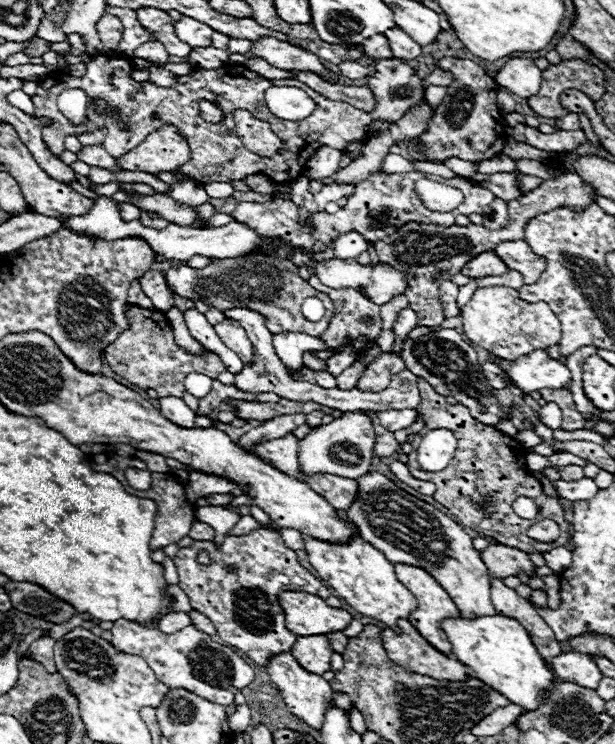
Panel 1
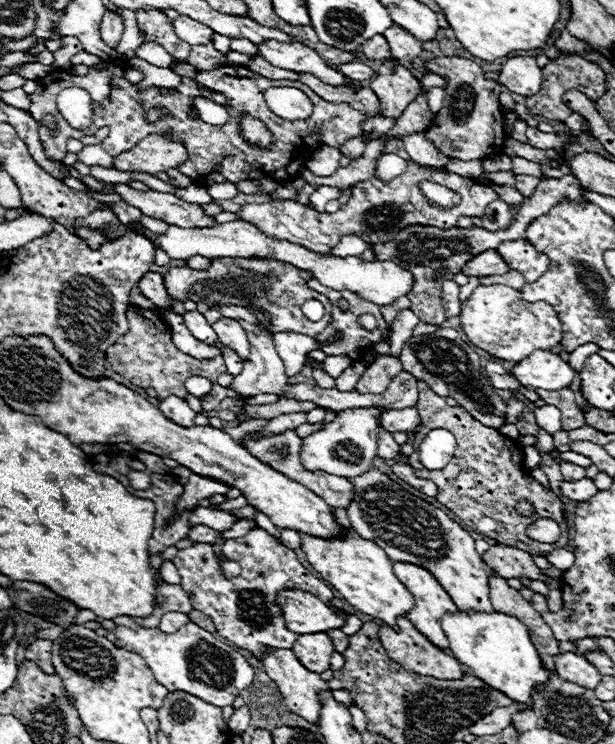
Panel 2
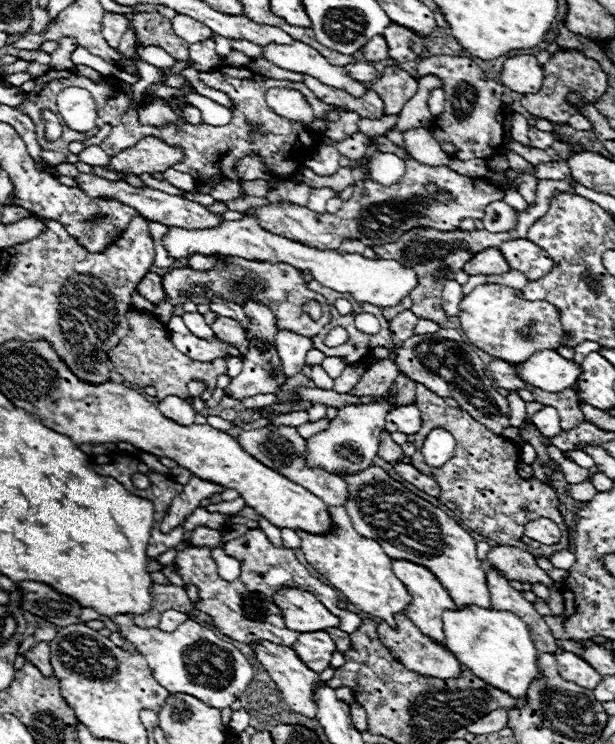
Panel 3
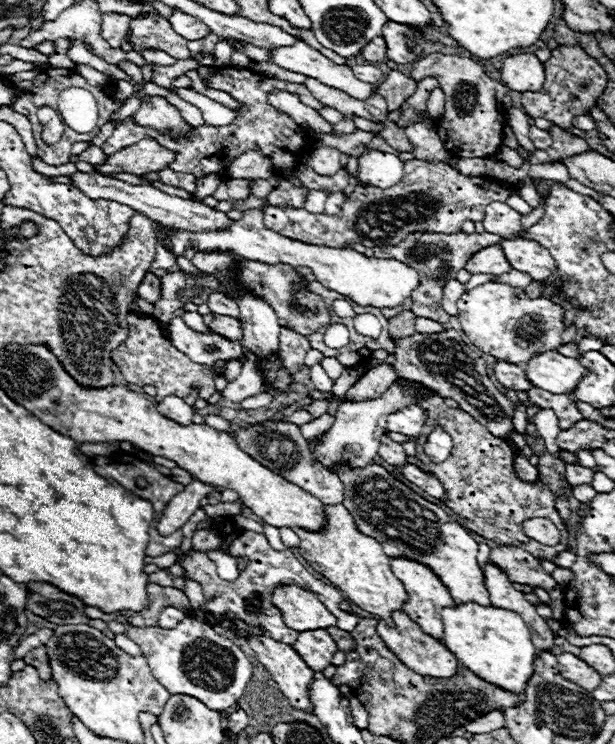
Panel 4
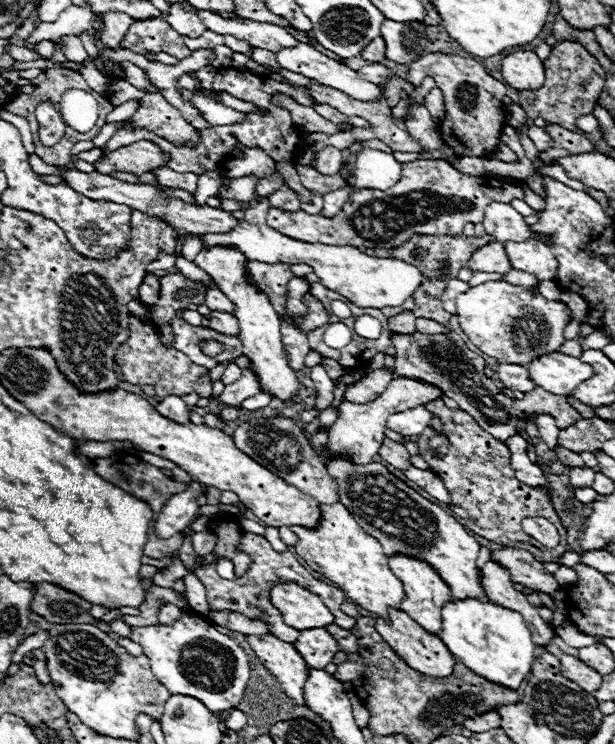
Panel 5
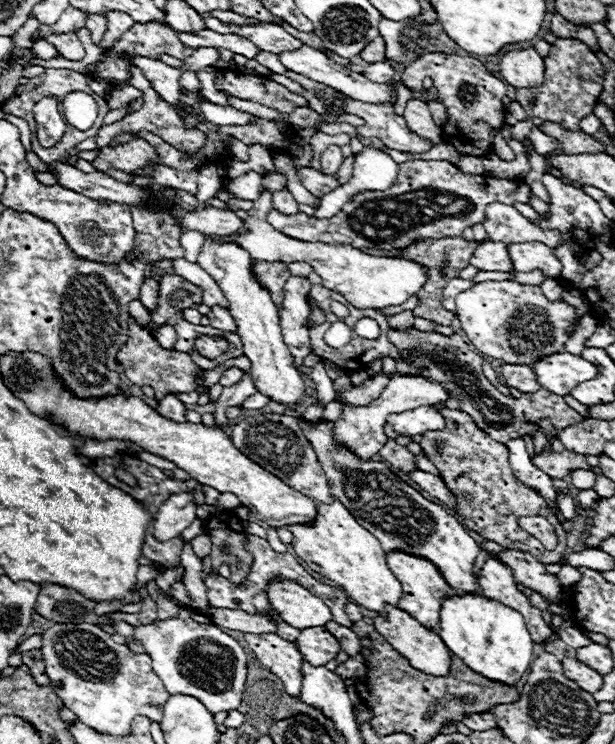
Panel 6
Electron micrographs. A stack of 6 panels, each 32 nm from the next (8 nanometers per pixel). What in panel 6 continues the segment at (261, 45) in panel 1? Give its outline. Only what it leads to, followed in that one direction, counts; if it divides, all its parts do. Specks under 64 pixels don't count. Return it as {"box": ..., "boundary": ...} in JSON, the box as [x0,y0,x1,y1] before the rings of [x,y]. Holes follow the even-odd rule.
{"box":[278,46,390,104],"boundary":[[[302,46],[298,50],[288,50],[288,52],[280,52],[278,54],[278,60],[292,72],[298,72],[302,76],[308,76],[310,80],[316,80],[320,84],[326,84],[338,92],[344,92],[346,96],[354,98],[354,100],[360,100],[360,102],[372,102],[372,104],[382,104],[382,102],[388,102],[390,100],[390,86],[388,84],[376,84],[376,82],[370,82],[366,80],[364,76],[360,76],[358,72],[352,72],[350,68],[346,66],[340,66],[336,64],[332,58],[328,58],[326,54],[310,48],[310,46]]]}

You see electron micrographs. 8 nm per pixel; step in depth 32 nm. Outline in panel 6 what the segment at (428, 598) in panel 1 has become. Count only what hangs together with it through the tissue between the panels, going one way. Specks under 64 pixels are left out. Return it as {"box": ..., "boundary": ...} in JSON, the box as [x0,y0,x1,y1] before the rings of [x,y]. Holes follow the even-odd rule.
{"box":[386,552,448,630],"boundary":[[[390,552],[386,556],[388,560],[388,568],[392,570],[392,574],[400,580],[402,584],[402,598],[398,602],[398,608],[408,612],[414,620],[418,620],[420,624],[424,624],[426,628],[436,630],[440,626],[440,608],[442,608],[442,600],[448,598],[448,584],[442,578],[442,574],[438,572],[438,568],[434,564],[430,564],[424,558],[416,558],[410,556],[406,552]]]}

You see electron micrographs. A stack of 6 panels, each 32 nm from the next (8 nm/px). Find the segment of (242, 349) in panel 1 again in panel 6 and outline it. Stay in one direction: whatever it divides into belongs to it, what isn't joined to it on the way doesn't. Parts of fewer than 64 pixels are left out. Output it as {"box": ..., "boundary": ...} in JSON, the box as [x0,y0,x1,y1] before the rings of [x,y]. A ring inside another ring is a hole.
{"box":[208,306,236,332],"boundary":[[[216,306],[216,308],[212,308],[208,312],[208,318],[210,318],[210,326],[214,326],[218,330],[224,330],[224,332],[236,332],[236,322],[230,316],[228,310]]]}

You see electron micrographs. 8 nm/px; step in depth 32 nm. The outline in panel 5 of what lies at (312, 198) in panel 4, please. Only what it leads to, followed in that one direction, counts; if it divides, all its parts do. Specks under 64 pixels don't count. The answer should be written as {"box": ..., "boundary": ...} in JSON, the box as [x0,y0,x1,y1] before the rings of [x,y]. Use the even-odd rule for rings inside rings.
{"box":[301,193,323,214],"boundary":[[[312,193],[312,201],[310,203],[302,203],[301,210],[309,214],[318,214],[323,207],[323,195]]]}

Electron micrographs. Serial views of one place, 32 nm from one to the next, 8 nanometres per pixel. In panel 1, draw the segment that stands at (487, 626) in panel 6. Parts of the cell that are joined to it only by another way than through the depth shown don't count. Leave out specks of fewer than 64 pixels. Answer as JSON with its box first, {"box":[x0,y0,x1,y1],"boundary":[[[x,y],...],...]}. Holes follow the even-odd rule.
{"box":[442,614,554,710],"boundary":[[[502,614],[482,616],[478,620],[456,618],[444,620],[442,628],[448,634],[454,656],[474,670],[478,680],[506,696],[512,704],[522,706],[524,710],[536,710],[538,698],[546,696],[554,688],[554,672],[532,644],[528,632],[520,628],[516,620],[510,620]]]}

